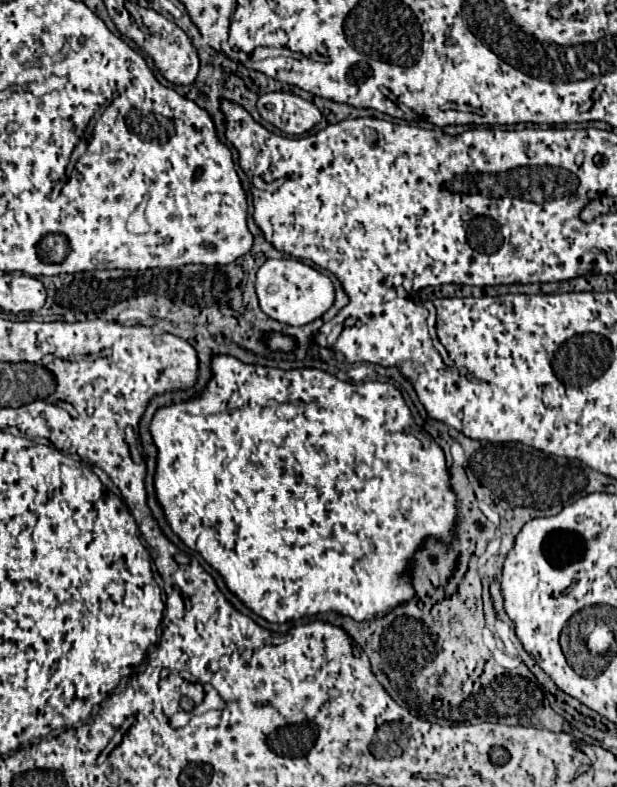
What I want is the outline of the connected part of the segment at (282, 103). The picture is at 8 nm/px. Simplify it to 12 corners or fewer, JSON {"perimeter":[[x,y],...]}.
{"perimeter":[[288,92],[260,96],[266,122],[292,136],[322,120],[312,102]]}

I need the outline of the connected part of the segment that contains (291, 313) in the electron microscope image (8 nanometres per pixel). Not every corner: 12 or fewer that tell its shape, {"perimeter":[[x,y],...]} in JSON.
{"perimeter":[[294,258],[256,274],[264,314],[290,326],[334,304],[332,280]]}

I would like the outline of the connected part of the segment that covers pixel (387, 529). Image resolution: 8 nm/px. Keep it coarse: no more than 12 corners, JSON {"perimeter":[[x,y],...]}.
{"perimeter":[[214,356],[174,534],[250,610],[378,618],[450,542],[392,384]]}

